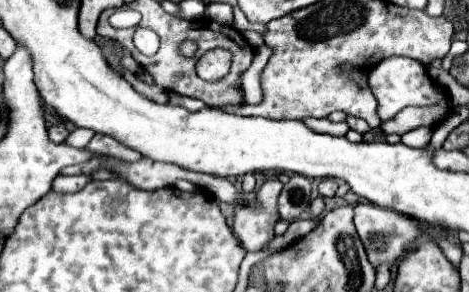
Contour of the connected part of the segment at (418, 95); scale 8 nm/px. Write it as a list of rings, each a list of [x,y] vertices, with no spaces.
[[[393,56],[391,59],[385,59],[383,63],[375,65],[369,73],[369,85],[379,101],[377,105],[377,115],[381,121],[391,119],[397,111],[401,111],[403,107],[409,105],[417,105],[417,107],[431,107],[431,105],[439,105],[443,101],[447,101],[447,93],[441,85],[437,85],[425,71],[420,62],[417,60],[403,57]]]

